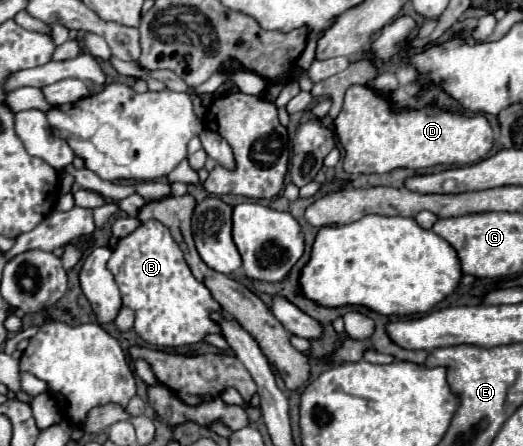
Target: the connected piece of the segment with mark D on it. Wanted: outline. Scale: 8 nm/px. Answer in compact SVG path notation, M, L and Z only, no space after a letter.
M351 86L343 108L333 120L345 152L343 168L349 174L385 174L395 168L429 168L437 164L475 164L493 148L493 130L483 114L465 116L427 106L415 112L391 112L389 100L365 86Z

